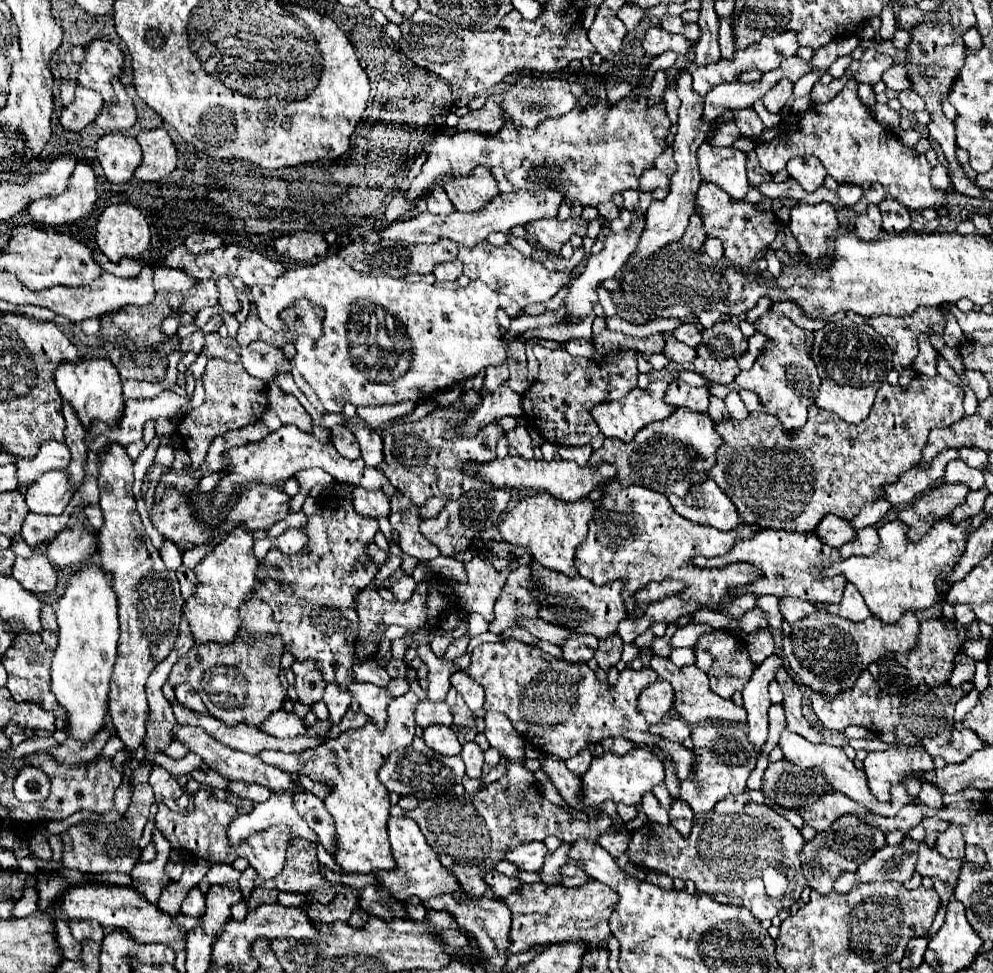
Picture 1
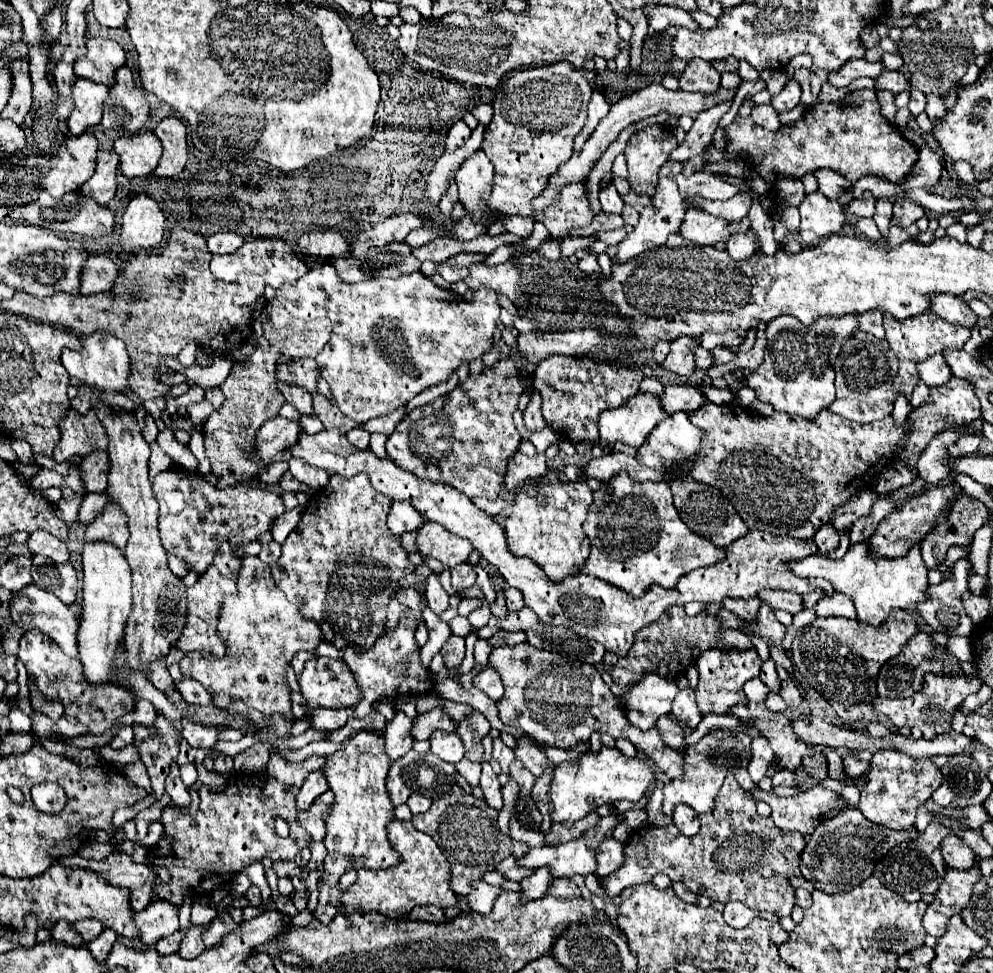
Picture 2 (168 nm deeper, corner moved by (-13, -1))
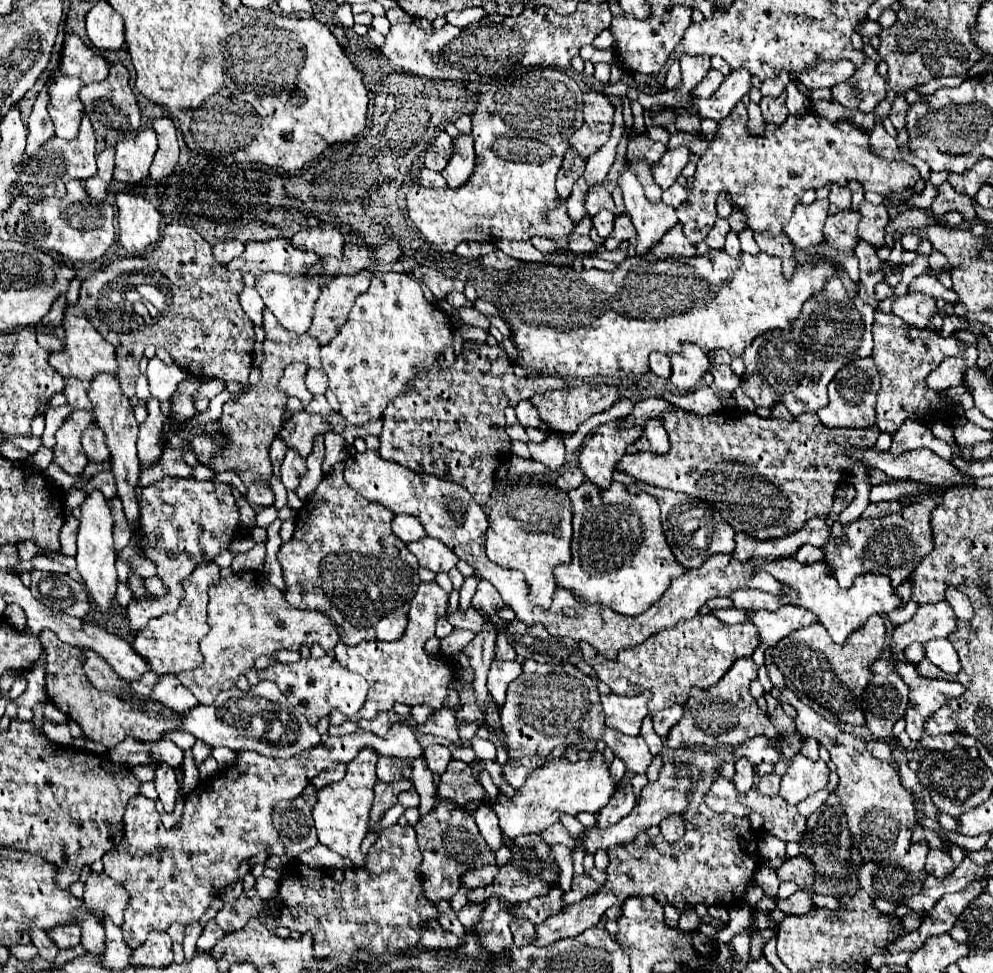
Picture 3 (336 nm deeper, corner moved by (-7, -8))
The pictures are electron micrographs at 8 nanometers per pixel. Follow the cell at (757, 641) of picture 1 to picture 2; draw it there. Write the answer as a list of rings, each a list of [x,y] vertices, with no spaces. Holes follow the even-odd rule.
[[[768,659],[768,661],[762,665],[760,679],[764,681],[764,685],[766,685],[772,693],[780,693],[780,677],[778,677],[778,673],[776,673],[776,665],[774,665],[772,659]]]

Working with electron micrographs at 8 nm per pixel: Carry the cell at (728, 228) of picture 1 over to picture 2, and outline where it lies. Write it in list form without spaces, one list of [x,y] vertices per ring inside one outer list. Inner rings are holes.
[[[688,207],[680,235],[698,245],[714,245],[718,241],[728,241],[728,235],[732,233],[728,231],[728,223],[724,219],[718,219],[702,209]]]

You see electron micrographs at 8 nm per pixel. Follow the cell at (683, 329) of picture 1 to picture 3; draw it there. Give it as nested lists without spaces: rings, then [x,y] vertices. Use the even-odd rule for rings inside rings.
[[[652,352],[649,356],[649,366],[652,373],[662,378],[669,378],[670,364],[668,356],[660,352]]]

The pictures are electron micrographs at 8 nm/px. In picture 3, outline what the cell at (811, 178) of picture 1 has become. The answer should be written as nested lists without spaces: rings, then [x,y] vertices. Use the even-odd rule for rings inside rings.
[[[832,184],[830,186],[830,215],[831,212],[840,212],[840,210],[849,210],[851,208],[851,192],[848,187]]]

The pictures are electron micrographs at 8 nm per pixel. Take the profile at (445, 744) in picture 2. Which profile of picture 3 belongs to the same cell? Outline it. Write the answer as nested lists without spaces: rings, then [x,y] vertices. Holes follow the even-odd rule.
[[[432,746],[432,748],[426,748],[424,750],[424,758],[428,762],[428,768],[436,774],[444,774],[450,760],[452,760],[452,754],[446,746]]]

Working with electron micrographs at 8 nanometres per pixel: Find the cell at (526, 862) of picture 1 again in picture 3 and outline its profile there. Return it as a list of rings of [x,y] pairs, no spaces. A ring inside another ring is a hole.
[[[488,866],[486,870],[472,870],[472,872],[466,872],[462,876],[462,882],[468,886],[468,888],[482,888],[482,886],[488,886],[494,876],[498,874],[498,866]]]

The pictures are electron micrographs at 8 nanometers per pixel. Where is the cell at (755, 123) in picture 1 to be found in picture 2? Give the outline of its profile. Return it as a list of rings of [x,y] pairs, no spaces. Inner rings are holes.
[[[758,105],[752,109],[752,119],[754,123],[758,123],[760,127],[768,129],[768,131],[778,131],[780,121],[778,121],[778,113],[774,111],[772,105]]]

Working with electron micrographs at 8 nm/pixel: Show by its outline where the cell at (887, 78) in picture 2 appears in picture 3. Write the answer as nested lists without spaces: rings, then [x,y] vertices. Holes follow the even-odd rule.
[[[866,58],[864,66],[856,70],[854,78],[832,88],[834,100],[846,108],[872,112],[880,100],[886,98],[886,80],[878,74],[876,62]]]

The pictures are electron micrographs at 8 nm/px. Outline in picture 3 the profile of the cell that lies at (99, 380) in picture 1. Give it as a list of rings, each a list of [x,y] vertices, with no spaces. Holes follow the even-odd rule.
[[[68,316],[68,320],[64,322],[64,332],[66,332],[66,346],[62,352],[50,354],[48,362],[52,364],[52,368],[56,372],[60,372],[64,378],[78,378],[80,382],[92,382],[96,374],[116,374],[118,364],[116,364],[116,352],[114,346],[110,342],[106,342],[98,330],[94,330],[94,326],[80,316]]]

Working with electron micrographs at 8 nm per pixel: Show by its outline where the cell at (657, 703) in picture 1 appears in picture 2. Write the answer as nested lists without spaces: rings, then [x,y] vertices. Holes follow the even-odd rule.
[[[646,675],[634,689],[620,697],[620,707],[624,709],[628,723],[648,731],[656,725],[658,717],[670,713],[678,691],[674,681],[660,679],[660,675]]]

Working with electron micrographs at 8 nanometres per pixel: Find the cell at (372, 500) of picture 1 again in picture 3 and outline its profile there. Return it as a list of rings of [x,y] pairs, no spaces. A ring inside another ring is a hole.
[[[394,516],[392,520],[392,530],[394,534],[402,540],[402,542],[414,542],[414,540],[420,540],[426,536],[422,524],[418,522],[418,518],[414,516]]]

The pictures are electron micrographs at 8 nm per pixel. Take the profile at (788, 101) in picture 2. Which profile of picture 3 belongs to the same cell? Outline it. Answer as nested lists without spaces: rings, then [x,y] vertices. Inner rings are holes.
[[[786,94],[778,96],[778,98],[762,98],[760,100],[760,108],[762,108],[762,116],[766,122],[774,122],[774,124],[782,124],[788,116],[788,108],[786,108]]]

